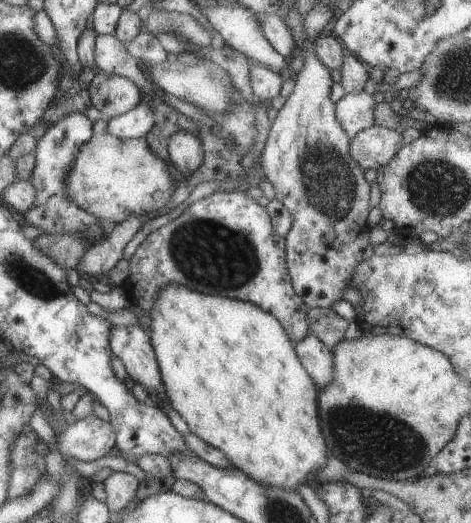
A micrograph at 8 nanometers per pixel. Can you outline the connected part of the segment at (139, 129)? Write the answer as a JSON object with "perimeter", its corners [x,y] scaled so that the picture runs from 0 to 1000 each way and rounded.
{"perimeter":[[[299,193],[270,216],[234,226],[229,252],[253,266],[308,264],[327,235],[325,208],[312,193]]]}

